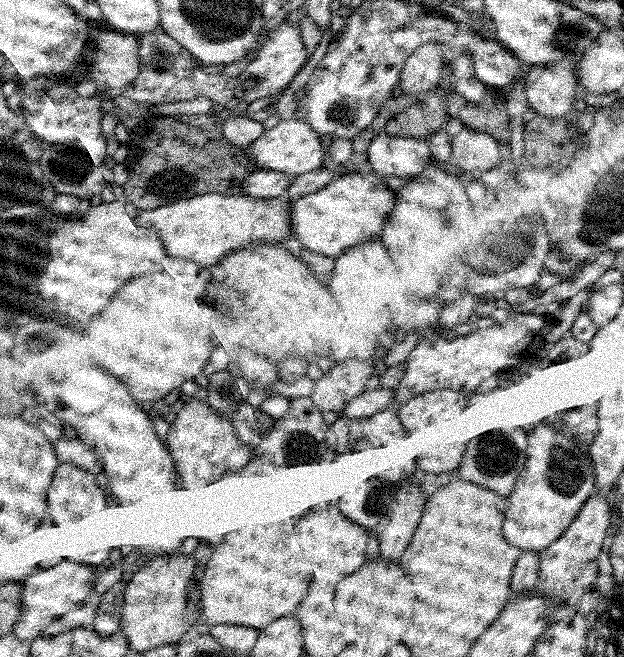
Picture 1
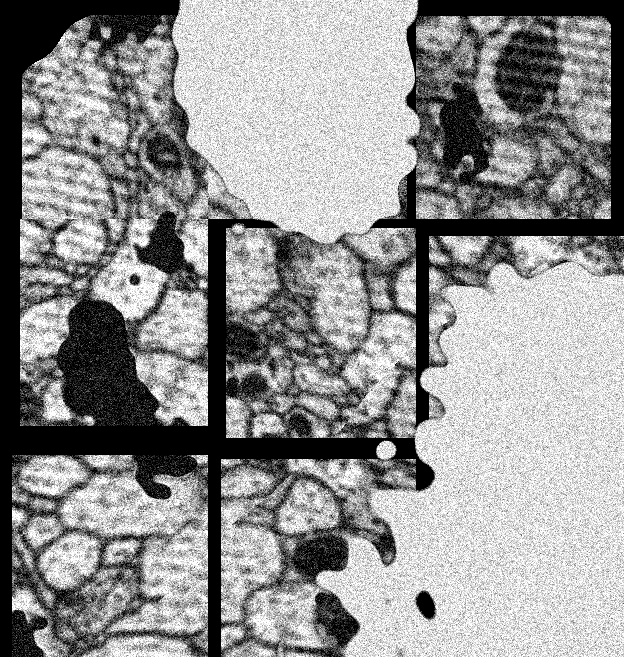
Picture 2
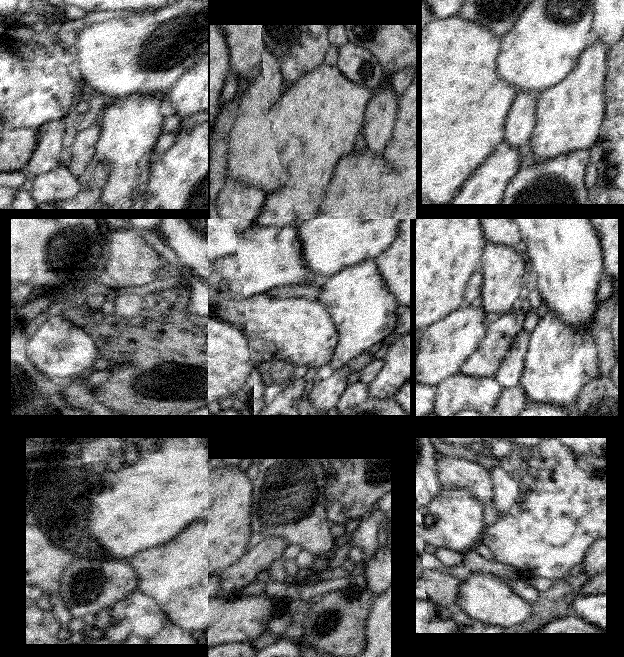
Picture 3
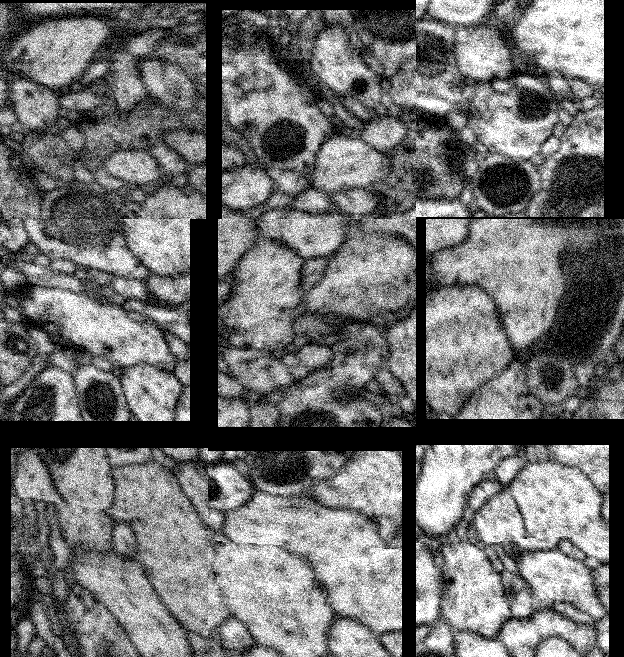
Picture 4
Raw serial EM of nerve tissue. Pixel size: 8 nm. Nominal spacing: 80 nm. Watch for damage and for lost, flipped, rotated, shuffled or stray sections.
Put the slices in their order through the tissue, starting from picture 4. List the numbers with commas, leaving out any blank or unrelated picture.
4, 1, 2, 3

